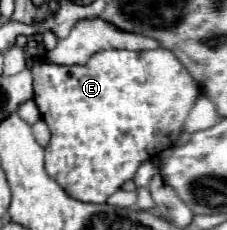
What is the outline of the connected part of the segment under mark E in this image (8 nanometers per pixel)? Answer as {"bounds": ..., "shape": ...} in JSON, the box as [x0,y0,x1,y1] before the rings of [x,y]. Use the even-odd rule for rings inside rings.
{"bounds":[32,49,202,203],"shape":[[[110,49],[110,51],[98,51],[90,57],[90,61],[86,65],[48,65],[44,61],[40,61],[34,69],[32,69],[32,75],[34,75],[34,103],[38,105],[40,113],[42,113],[42,119],[46,121],[46,125],[50,127],[52,131],[52,139],[50,143],[46,145],[46,173],[72,197],[72,199],[78,199],[78,201],[84,201],[84,203],[106,203],[106,199],[122,187],[124,181],[128,179],[134,179],[134,173],[138,169],[140,163],[148,161],[150,157],[158,155],[160,151],[172,147],[182,131],[182,125],[188,117],[188,111],[194,107],[196,99],[202,95],[202,89],[200,85],[192,79],[192,75],[188,73],[188,69],[176,59],[176,55],[172,55],[172,51],[168,49],[154,49],[154,51],[120,51],[120,49]]]}

